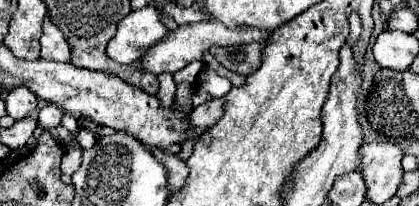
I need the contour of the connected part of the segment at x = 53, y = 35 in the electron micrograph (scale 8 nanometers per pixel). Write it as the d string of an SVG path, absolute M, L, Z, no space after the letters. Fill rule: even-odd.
M48 17L44 19L44 33L42 33L40 45L42 45L40 57L44 57L44 59L70 61L70 57L72 57L72 49L68 45L68 41L64 39L62 31L56 25L52 25L52 21Z

